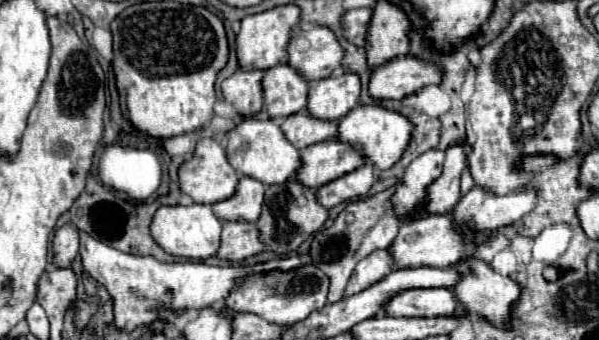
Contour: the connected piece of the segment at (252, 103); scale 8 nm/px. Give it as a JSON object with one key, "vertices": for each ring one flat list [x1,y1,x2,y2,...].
{"vertices":[[237,69,229,79,221,83,223,99,237,107,241,115,259,113,263,109,263,75,265,71]]}

